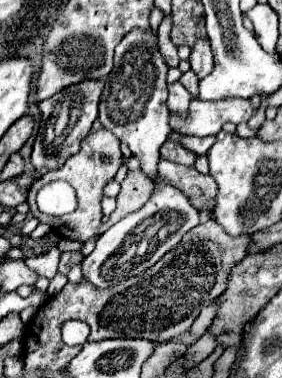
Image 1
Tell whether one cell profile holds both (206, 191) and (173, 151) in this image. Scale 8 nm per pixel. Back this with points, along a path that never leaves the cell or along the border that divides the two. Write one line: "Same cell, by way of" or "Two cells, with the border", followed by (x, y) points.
Two cells, with the border (159, 158), (174, 162), (175, 164), (182, 164), (188, 167), (194, 166)

